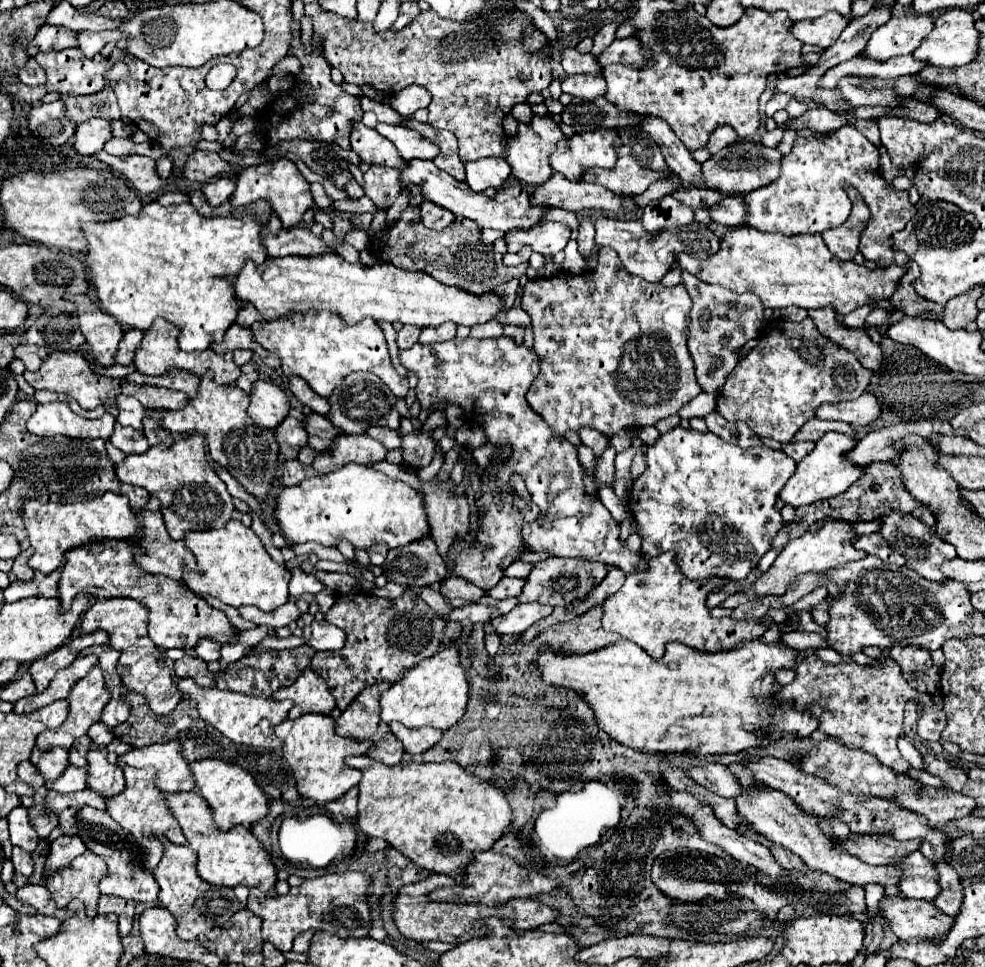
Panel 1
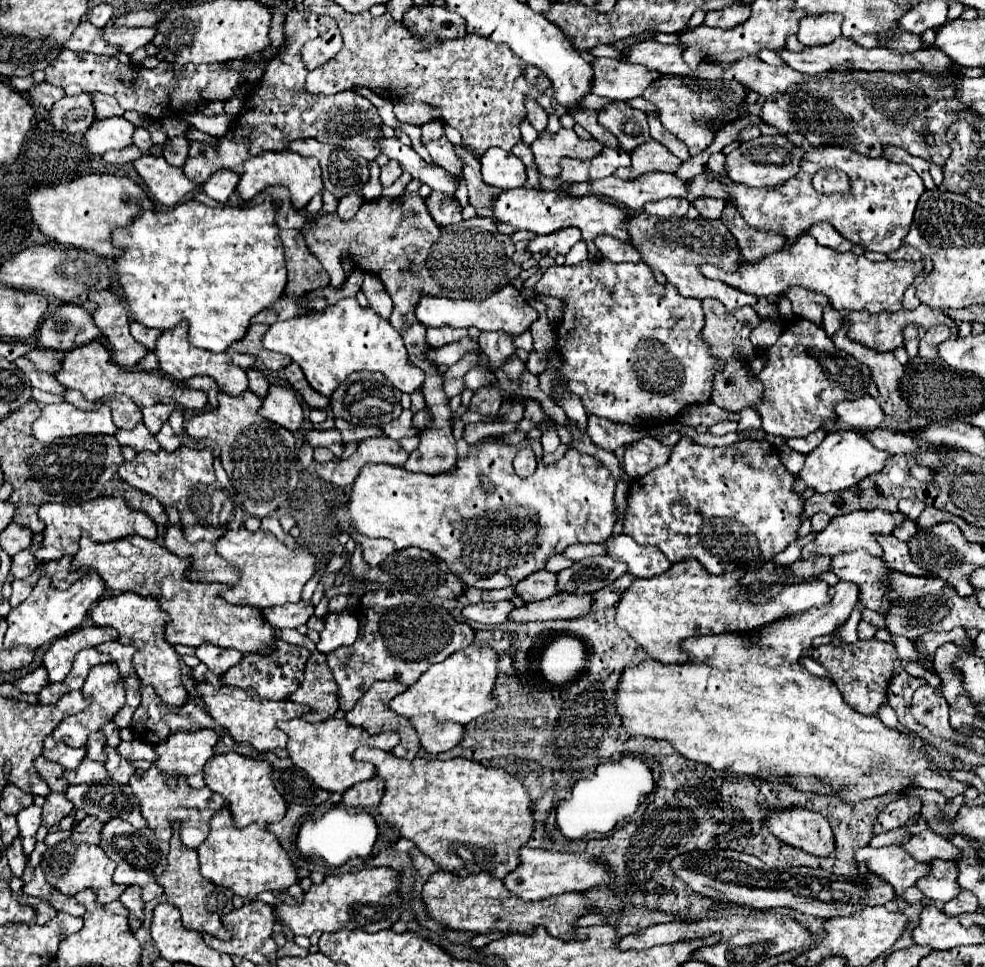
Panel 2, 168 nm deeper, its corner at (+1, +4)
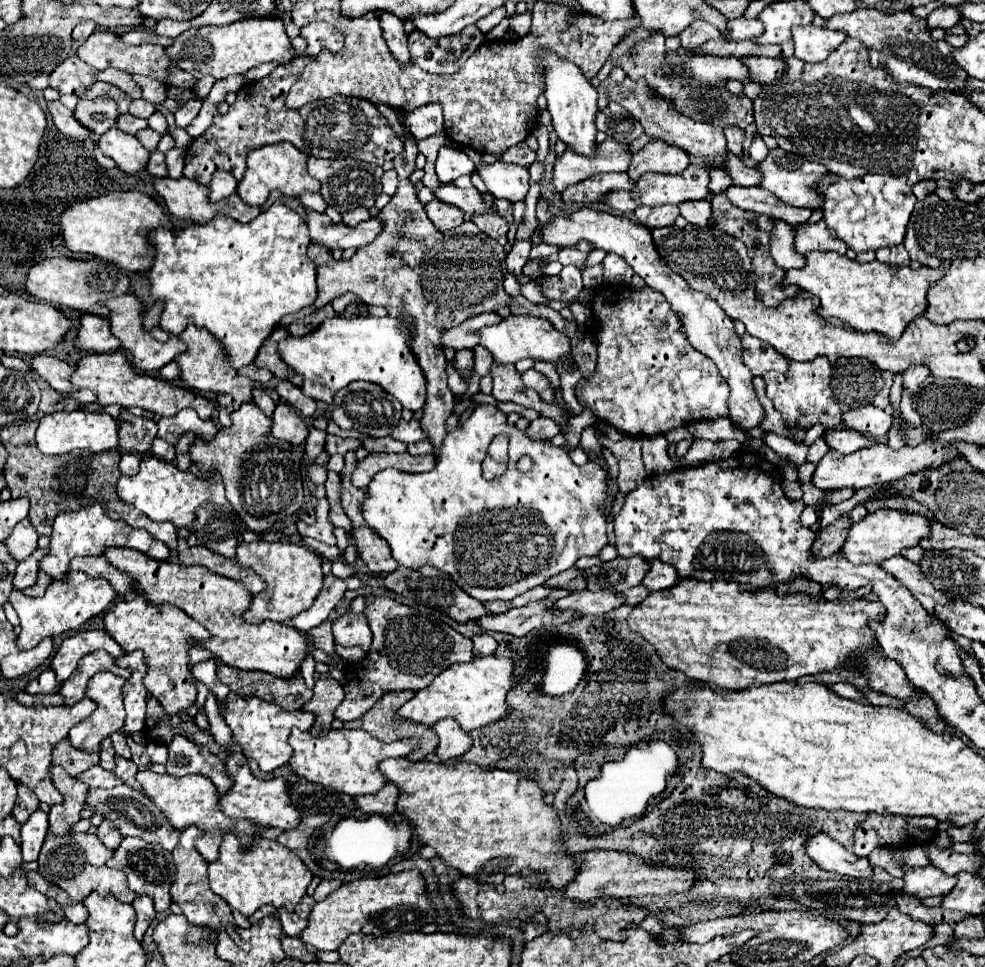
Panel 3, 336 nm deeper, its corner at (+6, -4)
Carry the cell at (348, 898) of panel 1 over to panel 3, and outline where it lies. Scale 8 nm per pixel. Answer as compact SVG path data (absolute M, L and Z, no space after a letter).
M418 870L386 874L382 878L360 878L342 884L326 900L316 902L308 926L300 932L300 940L312 944L316 950L338 950L348 934L400 934L414 932L424 926L424 922L434 920L434 908L424 898L424 880Z

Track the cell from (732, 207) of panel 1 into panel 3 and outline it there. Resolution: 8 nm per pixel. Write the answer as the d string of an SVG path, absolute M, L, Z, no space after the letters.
M694 200L694 202L684 202L680 204L680 214L696 226L706 226L710 216L712 216L712 208L708 200Z

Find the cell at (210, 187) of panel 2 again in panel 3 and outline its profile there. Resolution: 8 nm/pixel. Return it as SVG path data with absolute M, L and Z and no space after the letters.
M216 172L212 176L210 184L208 184L208 188L210 188L208 198L210 198L210 202L220 202L220 200L228 198L230 194L234 194L236 192L236 184L238 182L236 182L236 178L232 178L232 174Z

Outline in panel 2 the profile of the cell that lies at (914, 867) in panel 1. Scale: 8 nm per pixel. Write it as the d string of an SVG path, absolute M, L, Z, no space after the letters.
M943 862L941 864L941 876L929 874L917 882L917 888L929 900L937 900L937 902L945 904L961 892L961 886L957 884L957 876L959 876L957 864L955 862Z

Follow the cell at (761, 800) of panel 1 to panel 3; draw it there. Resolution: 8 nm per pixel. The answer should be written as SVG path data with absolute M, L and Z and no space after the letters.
M902 866L904 870L904 890L900 894L924 898L924 896L942 896L952 886L956 886L956 876L946 876L944 872L936 870L934 866L912 868Z

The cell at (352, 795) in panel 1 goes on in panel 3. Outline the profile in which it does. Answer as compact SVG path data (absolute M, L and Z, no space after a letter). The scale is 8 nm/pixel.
M386 784L382 790L374 792L374 794L366 794L366 796L356 796L354 802L356 806L366 812L366 814L380 814L380 816L388 816L396 810L396 798L398 798L398 790L394 784Z

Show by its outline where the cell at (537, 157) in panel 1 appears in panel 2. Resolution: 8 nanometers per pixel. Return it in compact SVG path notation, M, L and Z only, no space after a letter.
M561 128L557 134L549 134L547 130L541 132L531 148L539 174L557 178L561 174L561 158L589 160L595 154L601 154L601 150L605 150L605 144L599 140L581 140L573 130Z

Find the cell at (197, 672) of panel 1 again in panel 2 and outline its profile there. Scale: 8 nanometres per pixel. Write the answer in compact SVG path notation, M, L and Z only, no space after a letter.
M279 640L275 654L269 654L269 656L245 654L239 664L231 666L223 674L223 684L237 686L237 688L243 688L243 690L255 690L261 698L287 700L289 694L293 694L293 690L297 690L297 686L301 684L301 678L303 678L303 672L305 672L305 662L307 662L309 654L311 652L303 646L295 646L295 644L287 644L287 642Z

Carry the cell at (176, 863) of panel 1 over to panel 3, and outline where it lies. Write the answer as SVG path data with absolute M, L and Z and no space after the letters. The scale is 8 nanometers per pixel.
M196 826L186 828L180 834L178 846L172 850L172 858L174 858L174 864L176 864L176 876L174 876L172 886L170 886L172 902L180 906L182 914L188 918L190 924L194 924L194 926L208 926L208 928L214 928L214 930L228 932L228 936L232 940L236 940L236 926L234 926L234 920L232 920L230 906L218 894L214 894L210 890L210 886L208 886L208 872L206 872L208 864L194 848L194 838L196 836L198 836Z

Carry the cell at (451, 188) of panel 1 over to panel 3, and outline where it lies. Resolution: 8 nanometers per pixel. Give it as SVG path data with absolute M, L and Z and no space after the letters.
M580 208L576 212L570 212L566 216L552 216L550 222L540 226L540 236L546 244L554 244L554 246L574 246L580 240L586 240L588 244L592 244L594 248L600 248L604 252L614 252L618 256L622 256L632 270L654 290L662 292L666 296L666 300L672 304L672 310L678 312L684 320L684 328L686 328L686 336L688 342L700 350L702 354L706 354L708 358L714 360L714 364L718 366L720 374L726 378L728 386L730 386L730 400L728 400L728 410L730 410L730 420L734 424L740 424L742 428L754 428L760 424L764 410L754 394L754 386L752 386L752 374L750 370L744 366L742 362L742 342L740 336L734 330L734 322L724 314L724 310L712 302L712 298L708 298L706 294L700 294L696 290L692 290L684 278L680 278L676 272L672 272L662 258L658 256L650 230L646 230L646 226L640 226L624 216L612 216L606 212L598 212L592 208Z

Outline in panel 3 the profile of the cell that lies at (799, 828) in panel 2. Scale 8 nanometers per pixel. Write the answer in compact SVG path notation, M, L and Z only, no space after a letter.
M816 834L804 842L804 850L812 862L816 862L822 870L838 872L852 878L870 878L872 868L868 858L860 858L846 850L842 844L832 840L826 834Z

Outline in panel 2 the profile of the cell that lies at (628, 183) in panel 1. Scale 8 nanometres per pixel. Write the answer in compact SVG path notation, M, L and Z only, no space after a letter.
M649 140L641 146L637 146L631 152L631 160L633 164L629 168L619 168L615 172L617 178L639 178L641 174L647 172L677 172L677 168L681 166L681 160L677 156L673 156L661 142L657 140Z

